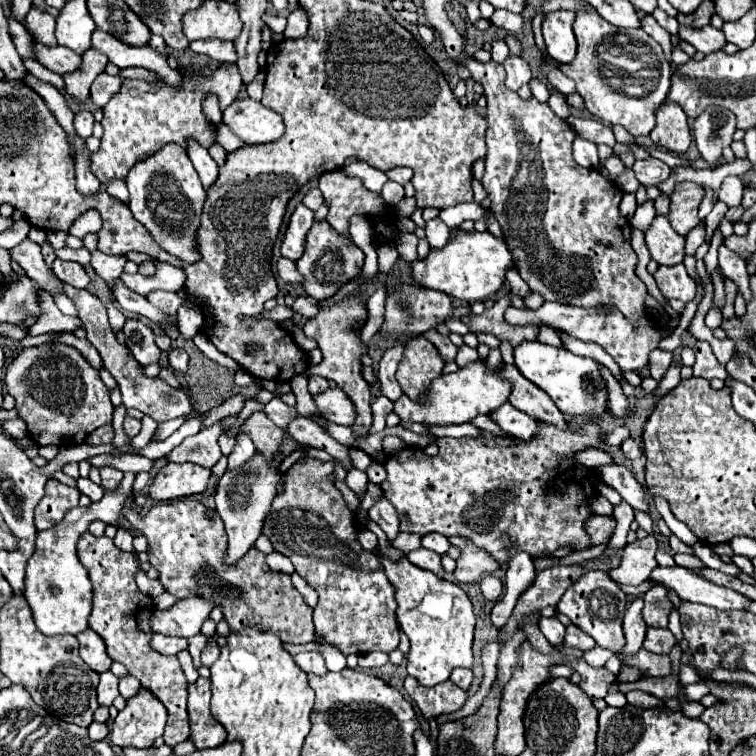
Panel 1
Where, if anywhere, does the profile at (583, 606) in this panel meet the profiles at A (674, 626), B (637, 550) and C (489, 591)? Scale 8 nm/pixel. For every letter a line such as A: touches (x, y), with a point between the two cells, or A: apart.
A: apart
B: touches (611, 578)
C: apart

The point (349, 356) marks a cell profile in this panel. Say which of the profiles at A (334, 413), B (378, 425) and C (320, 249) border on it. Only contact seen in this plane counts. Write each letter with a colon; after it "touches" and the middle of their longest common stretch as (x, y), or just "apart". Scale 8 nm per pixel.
A: touches (350, 400)
B: touches (371, 418)
C: touches (325, 299)

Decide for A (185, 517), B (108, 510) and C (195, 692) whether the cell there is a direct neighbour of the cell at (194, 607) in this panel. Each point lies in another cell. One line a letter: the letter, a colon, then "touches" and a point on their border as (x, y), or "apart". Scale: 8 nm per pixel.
A: touches (201, 595)
B: apart
C: apart

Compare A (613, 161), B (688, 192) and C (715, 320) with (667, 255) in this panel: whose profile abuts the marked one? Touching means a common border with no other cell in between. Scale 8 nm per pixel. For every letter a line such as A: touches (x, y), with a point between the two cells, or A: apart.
A: apart
B: touches (673, 228)
C: apart

